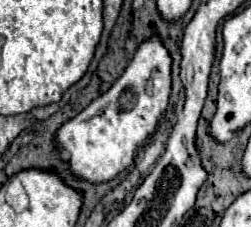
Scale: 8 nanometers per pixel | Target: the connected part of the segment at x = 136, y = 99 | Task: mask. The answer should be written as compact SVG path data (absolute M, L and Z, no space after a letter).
M158 37L144 41L120 79L86 109L62 123L56 131L54 145L68 155L68 169L88 183L106 183L120 171L128 169L138 151L148 145L162 113L168 107L170 95L170 67L168 49Z

